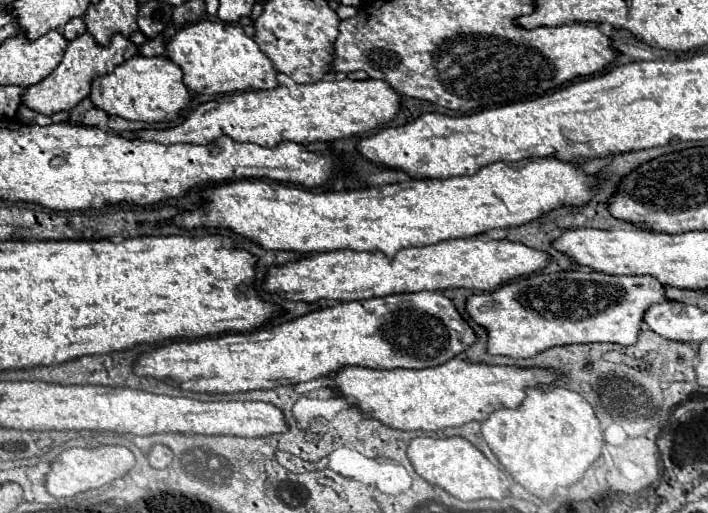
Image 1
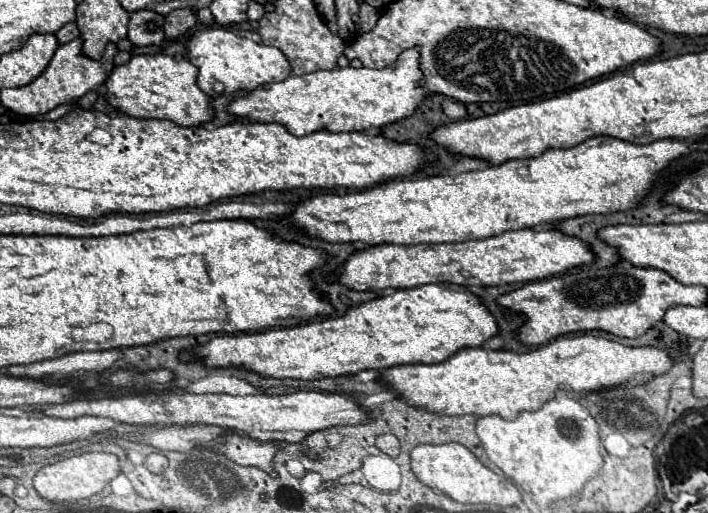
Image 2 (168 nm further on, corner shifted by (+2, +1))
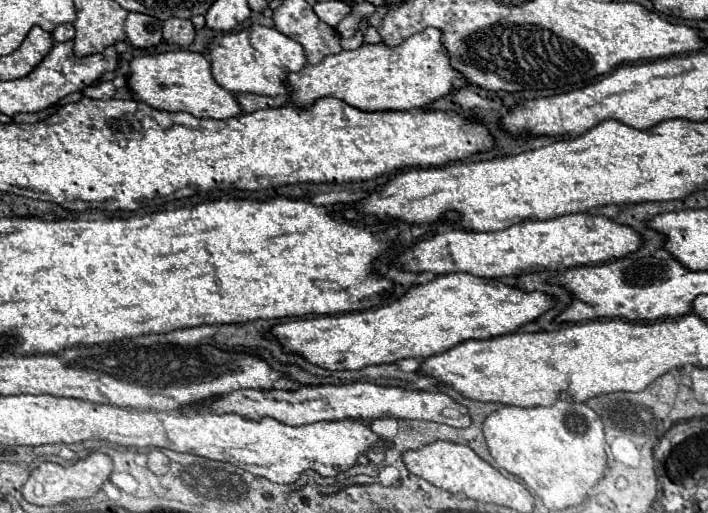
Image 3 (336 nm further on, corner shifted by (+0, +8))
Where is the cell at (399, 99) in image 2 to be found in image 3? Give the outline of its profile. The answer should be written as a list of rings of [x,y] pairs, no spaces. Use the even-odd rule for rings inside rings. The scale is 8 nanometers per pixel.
[[[428,27],[422,33],[412,35],[402,45],[392,49],[386,47],[384,43],[362,45],[354,51],[340,51],[338,55],[324,57],[322,63],[318,65],[306,65],[302,71],[290,73],[284,81],[284,87],[288,91],[290,103],[296,107],[310,107],[312,103],[316,103],[316,99],[336,97],[344,103],[352,103],[352,107],[360,107],[360,111],[410,111],[410,109],[422,109],[434,99],[448,95],[454,89],[454,79],[464,79],[464,77],[450,67],[450,61],[440,41],[440,31]]]

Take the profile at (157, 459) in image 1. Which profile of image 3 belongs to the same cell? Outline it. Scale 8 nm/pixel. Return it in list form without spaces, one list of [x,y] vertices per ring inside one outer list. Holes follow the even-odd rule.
[[[152,449],[148,453],[148,467],[150,471],[154,471],[156,475],[164,475],[170,467],[170,459],[160,451],[160,449]]]

